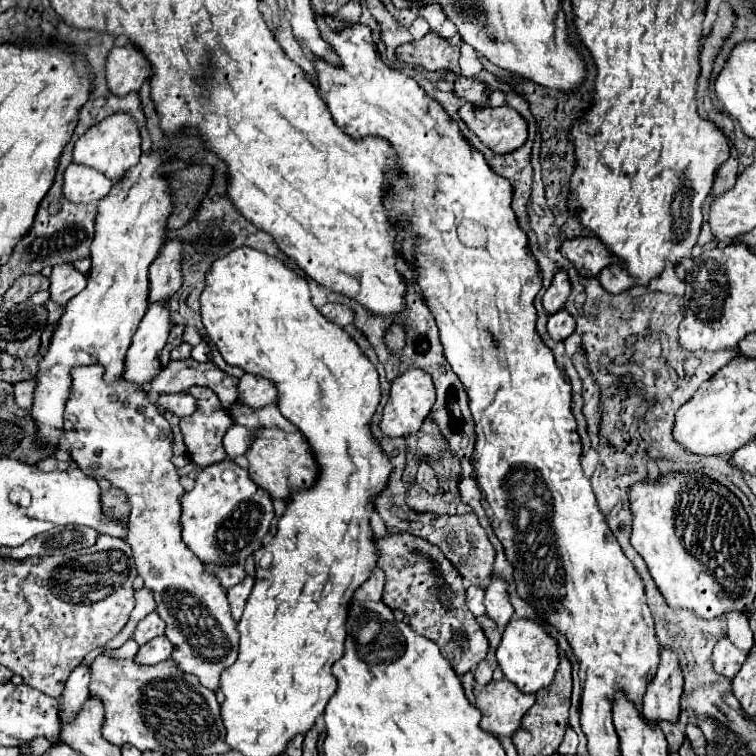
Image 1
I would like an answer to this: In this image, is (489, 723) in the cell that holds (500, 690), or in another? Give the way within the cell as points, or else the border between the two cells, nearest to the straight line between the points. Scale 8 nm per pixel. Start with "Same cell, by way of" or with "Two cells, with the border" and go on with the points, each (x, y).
Same cell, by way of (494, 707)

